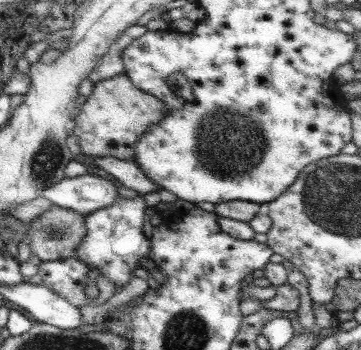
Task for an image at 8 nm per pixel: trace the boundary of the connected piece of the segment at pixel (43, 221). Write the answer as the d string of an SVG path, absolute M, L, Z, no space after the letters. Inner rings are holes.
M51 207L49 211L41 213L37 219L23 223L27 225L27 230L24 235L29 240L29 249L41 262L56 261L61 259L74 258L74 251L81 238L87 234L85 231L85 215L67 211L61 207Z

